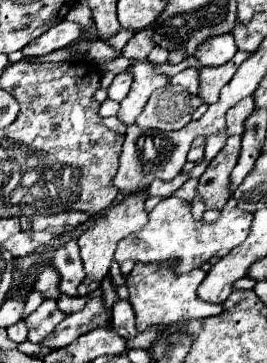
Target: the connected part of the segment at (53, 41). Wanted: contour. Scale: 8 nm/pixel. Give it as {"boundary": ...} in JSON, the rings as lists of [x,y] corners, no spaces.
{"boundary":[[[60,21],[56,27],[52,27],[50,31],[40,35],[32,43],[28,43],[22,49],[22,53],[24,53],[24,57],[40,57],[40,55],[52,53],[56,49],[70,47],[78,39],[80,39],[80,25],[72,23],[72,21]]]}

